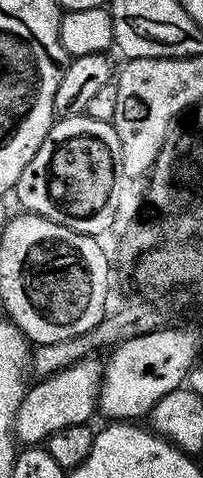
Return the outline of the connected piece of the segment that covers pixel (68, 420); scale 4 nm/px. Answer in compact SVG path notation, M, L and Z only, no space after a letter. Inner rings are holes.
M85 359L58 370L48 377L37 380L36 386L29 388L22 399L22 407L18 407L16 416L16 439L28 447L36 447L47 442L54 431L62 431L62 427L89 424L98 409L100 399L100 380L104 378L104 361Z

